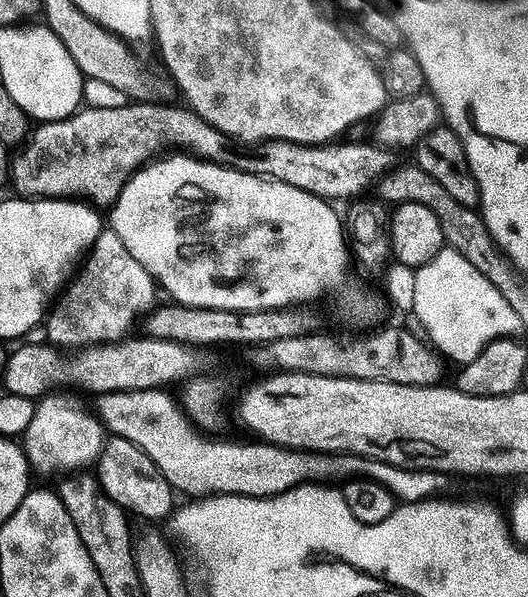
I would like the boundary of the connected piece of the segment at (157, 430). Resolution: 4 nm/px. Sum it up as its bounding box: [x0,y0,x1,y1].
[98,390,449,505]

